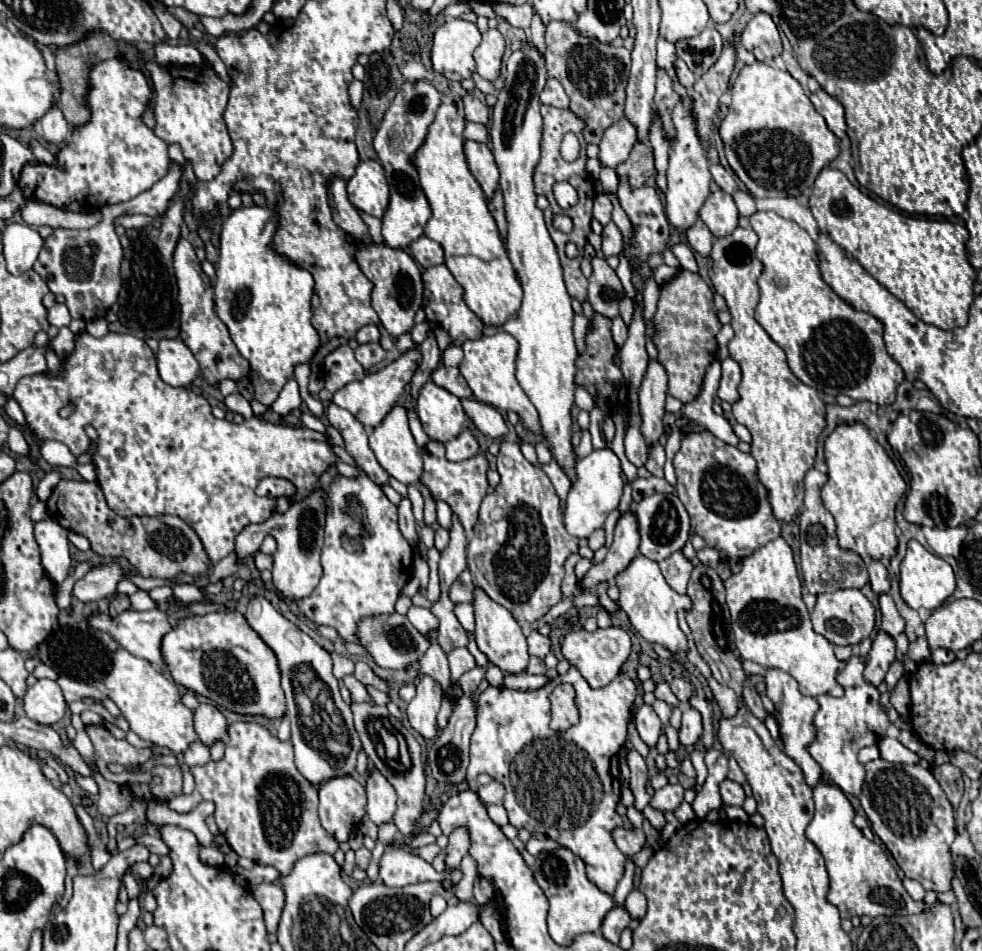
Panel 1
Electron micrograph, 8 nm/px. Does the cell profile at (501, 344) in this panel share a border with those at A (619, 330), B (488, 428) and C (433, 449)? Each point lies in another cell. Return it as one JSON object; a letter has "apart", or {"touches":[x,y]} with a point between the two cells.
{"A":"apart","B":{"touches":[488,405]},"C":"apart"}

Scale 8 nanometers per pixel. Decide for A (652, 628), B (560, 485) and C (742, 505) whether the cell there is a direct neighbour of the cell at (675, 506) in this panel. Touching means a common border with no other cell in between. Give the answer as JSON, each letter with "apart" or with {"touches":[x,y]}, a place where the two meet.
{"A":{"touches":[649,557]},"B":"apart","C":{"touches":[685,508]}}

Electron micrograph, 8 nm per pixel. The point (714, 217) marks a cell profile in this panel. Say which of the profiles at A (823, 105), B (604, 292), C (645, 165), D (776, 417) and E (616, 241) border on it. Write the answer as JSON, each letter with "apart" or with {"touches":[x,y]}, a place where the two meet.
{"A":"apart","B":"apart","C":"apart","D":{"touches":[727,235]},"E":"apart"}

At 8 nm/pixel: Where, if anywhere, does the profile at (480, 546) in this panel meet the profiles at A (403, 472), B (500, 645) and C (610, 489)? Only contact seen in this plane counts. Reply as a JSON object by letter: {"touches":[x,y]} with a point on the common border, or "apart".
{"A":"apart","B":{"touches":[498,603]},"C":{"touches":[566,528]}}

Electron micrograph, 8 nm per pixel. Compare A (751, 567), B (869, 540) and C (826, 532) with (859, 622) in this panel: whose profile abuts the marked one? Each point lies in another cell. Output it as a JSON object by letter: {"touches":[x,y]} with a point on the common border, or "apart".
{"A":{"touches":[819,633]},"B":"apart","C":{"touches":[837,589]}}

